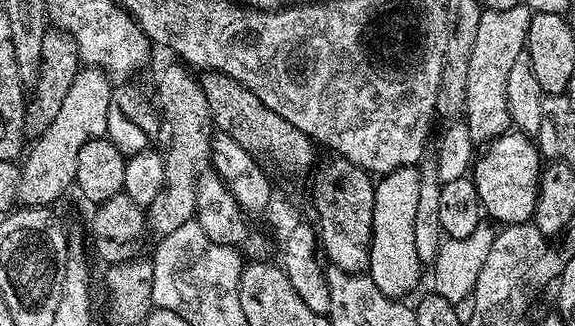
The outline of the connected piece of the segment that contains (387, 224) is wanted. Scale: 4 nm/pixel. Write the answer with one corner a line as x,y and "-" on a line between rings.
403,165
391,173
382,174
375,181
373,243
366,272
387,297
407,299
418,287
419,276
425,269
424,262
417,255
417,242
413,235
413,223
417,220
417,199
420,195
419,169
413,165

